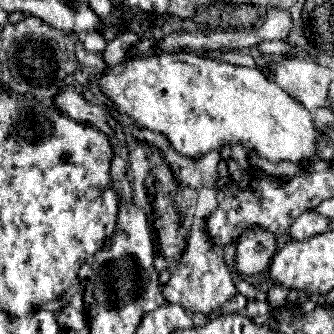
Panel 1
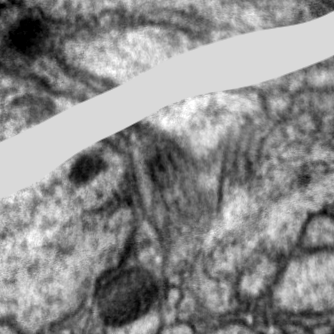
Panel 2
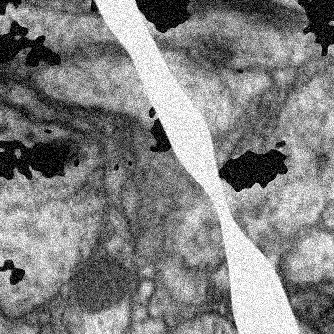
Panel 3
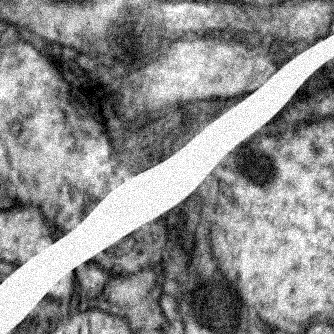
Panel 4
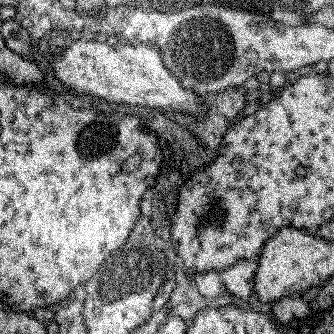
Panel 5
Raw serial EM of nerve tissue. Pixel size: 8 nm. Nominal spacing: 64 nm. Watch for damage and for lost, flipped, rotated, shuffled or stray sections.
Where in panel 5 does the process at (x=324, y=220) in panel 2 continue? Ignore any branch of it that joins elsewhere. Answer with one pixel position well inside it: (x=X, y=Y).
(x=333, y=232)

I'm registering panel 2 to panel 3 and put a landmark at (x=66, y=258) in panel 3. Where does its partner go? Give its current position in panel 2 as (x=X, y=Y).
(x=94, y=271)

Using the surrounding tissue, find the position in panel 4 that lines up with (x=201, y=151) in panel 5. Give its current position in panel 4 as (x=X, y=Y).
(x=125, y=135)

